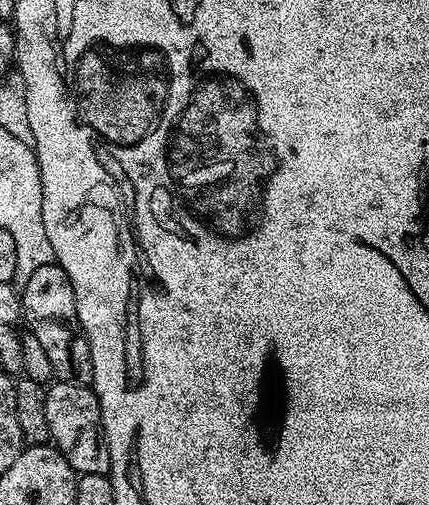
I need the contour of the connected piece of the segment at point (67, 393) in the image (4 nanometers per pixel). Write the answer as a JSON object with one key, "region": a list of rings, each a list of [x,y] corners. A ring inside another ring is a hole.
{"region":[[[57,380],[45,390],[47,426],[53,447],[59,449],[63,458],[81,476],[106,474],[109,470],[109,448],[101,426],[101,407],[92,387],[87,384],[72,384]]]}

